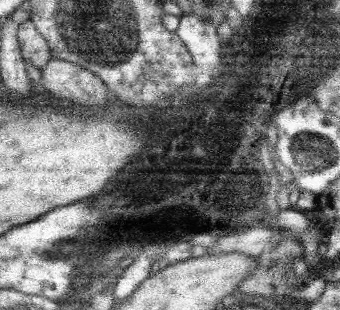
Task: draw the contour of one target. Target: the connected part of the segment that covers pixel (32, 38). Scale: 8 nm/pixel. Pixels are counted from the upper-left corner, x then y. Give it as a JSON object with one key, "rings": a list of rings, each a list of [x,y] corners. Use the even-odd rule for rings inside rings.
{"rings":[[[32,19],[22,23],[18,31],[26,60],[31,61],[39,70],[42,70],[49,61],[54,59],[50,42],[38,30],[38,26]]]}

